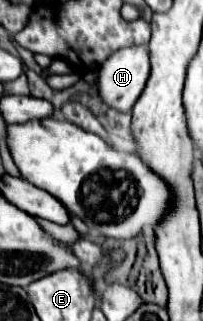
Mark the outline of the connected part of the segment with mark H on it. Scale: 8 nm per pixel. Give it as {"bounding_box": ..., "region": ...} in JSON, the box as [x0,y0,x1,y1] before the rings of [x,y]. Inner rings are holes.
{"bounding_box":[97,46,151,112],"region":[[[127,46],[113,52],[99,68],[97,90],[111,108],[129,112],[151,74],[147,46]]]}

